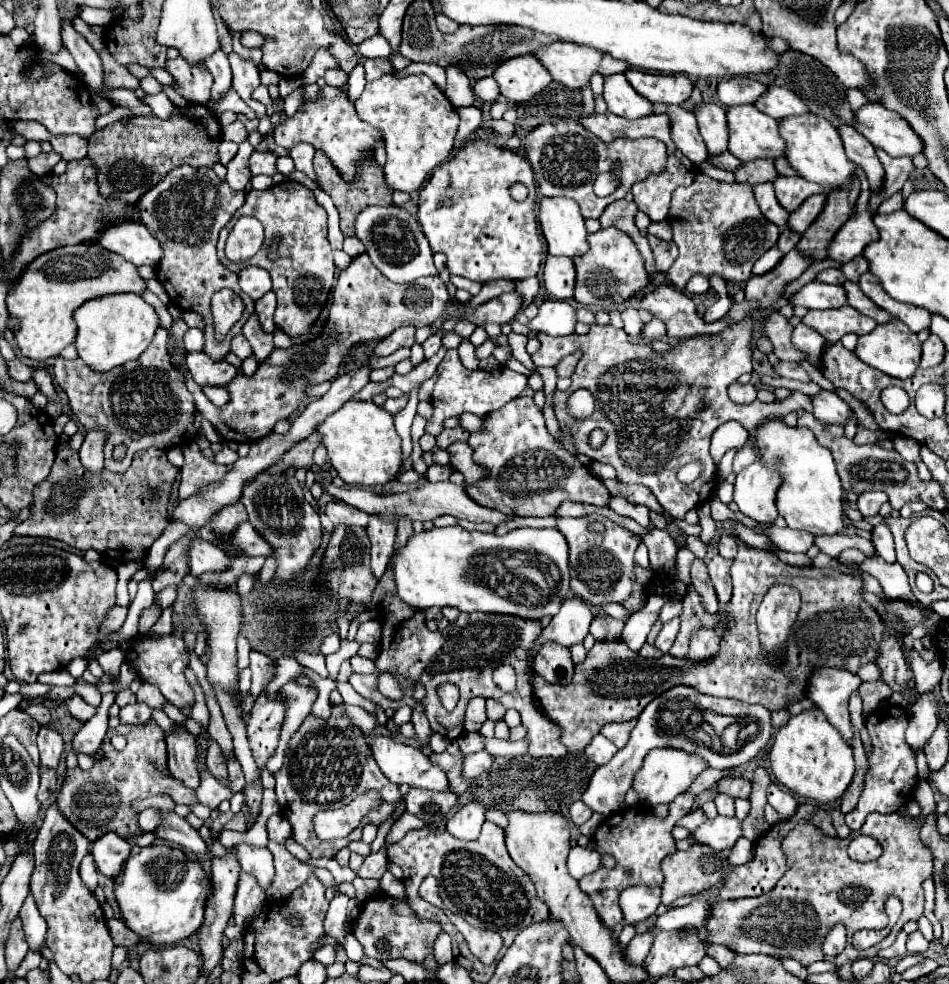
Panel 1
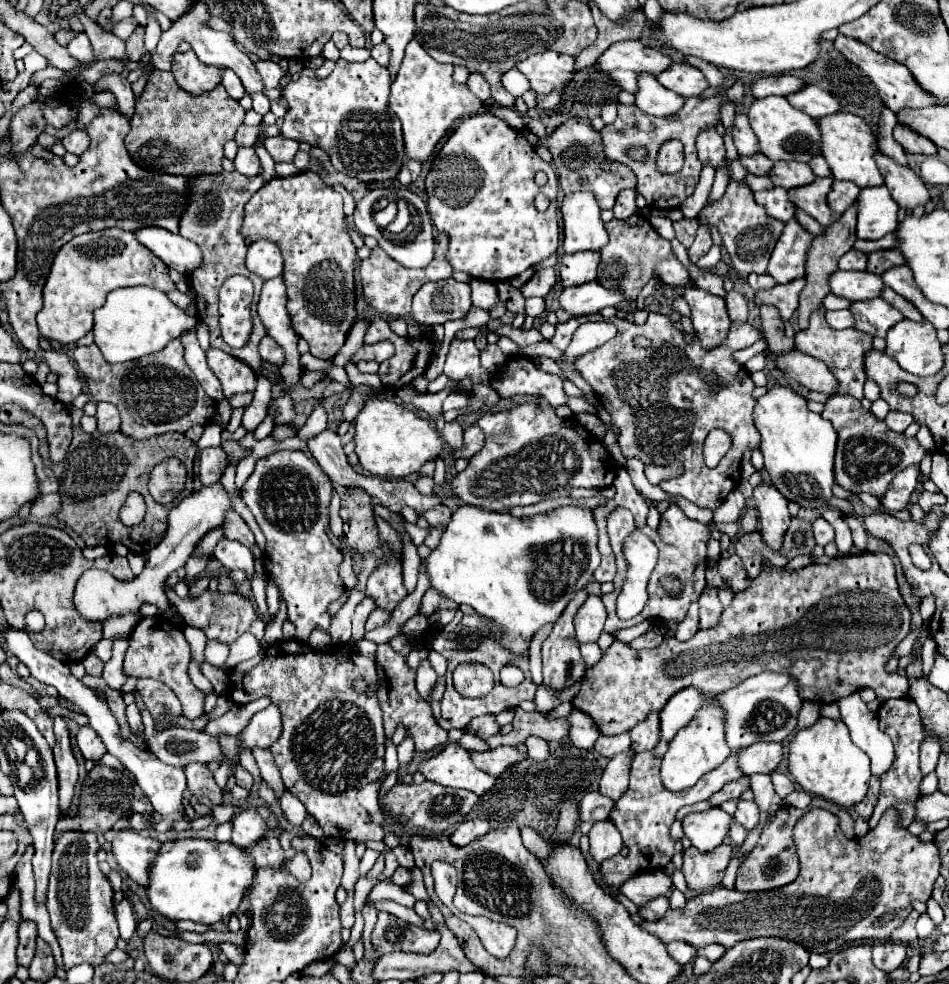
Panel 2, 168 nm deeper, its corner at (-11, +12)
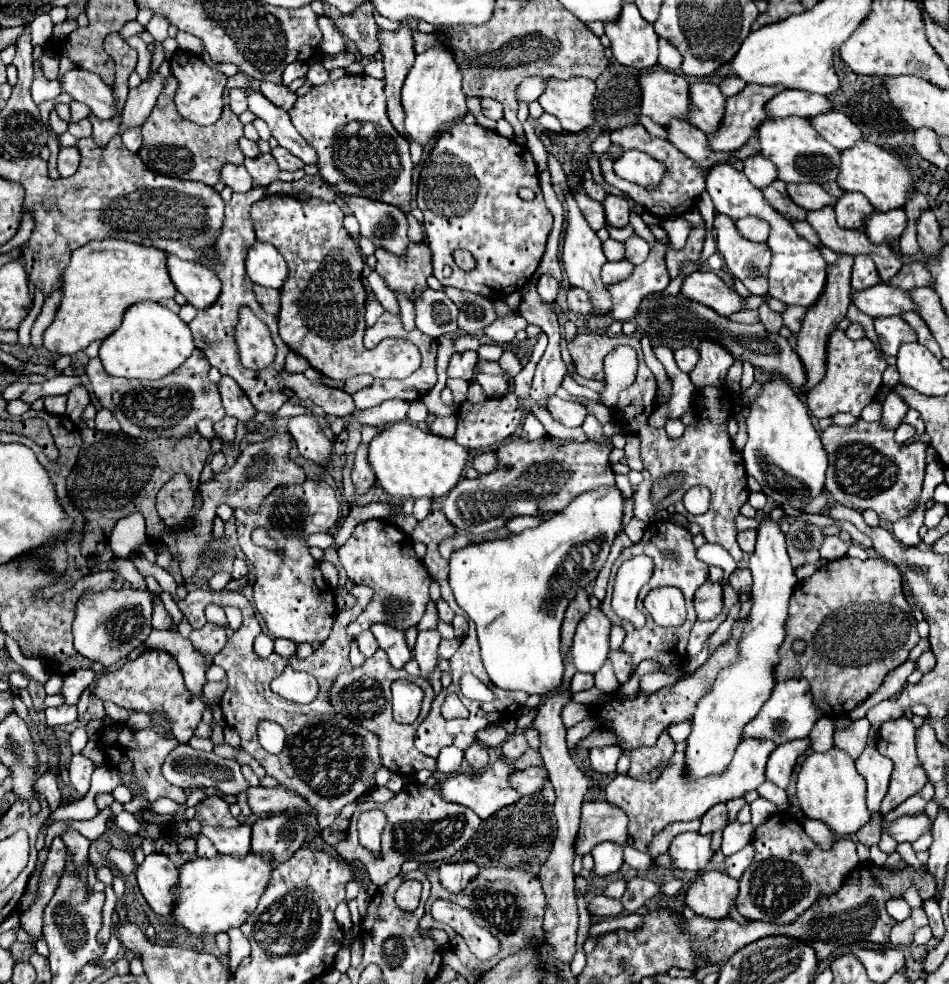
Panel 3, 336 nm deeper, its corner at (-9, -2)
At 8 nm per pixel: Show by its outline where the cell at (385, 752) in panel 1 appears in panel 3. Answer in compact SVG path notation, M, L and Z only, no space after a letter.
M496 760L494 766L486 768L486 772L480 772L480 774L458 774L458 776L448 776L444 782L440 782L442 786L442 798L444 800L450 800L450 802L458 802L470 810L474 810L482 820L490 818L494 812L498 812L500 808L504 806L510 806L510 804L516 804L520 800L520 794L510 786L510 776L516 772L518 768L502 762L502 760Z

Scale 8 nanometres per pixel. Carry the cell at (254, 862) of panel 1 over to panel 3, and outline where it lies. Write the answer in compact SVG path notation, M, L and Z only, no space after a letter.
M240 824L236 828L222 828L222 826L204 826L202 834L210 838L220 854L230 856L246 856L250 852L250 826Z

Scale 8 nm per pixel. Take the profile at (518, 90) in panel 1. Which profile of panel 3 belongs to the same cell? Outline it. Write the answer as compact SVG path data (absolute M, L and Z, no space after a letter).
M550 78L546 92L538 98L538 102L542 104L544 112L556 116L562 122L564 130L568 130L568 132L582 132L582 130L588 130L594 124L594 106L592 106L594 96L596 96L594 80L588 80L588 78L554 80L554 78Z

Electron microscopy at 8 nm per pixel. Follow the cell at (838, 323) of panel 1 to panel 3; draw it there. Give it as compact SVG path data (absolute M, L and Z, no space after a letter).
M890 316L890 318L876 318L874 328L880 340L880 346L886 354L896 356L900 344L904 342L916 342L916 332L910 328L906 320L900 316Z

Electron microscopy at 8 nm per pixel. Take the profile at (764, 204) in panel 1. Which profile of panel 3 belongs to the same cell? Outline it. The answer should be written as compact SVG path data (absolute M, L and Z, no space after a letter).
M746 216L746 218L738 220L736 228L738 228L740 236L744 236L750 242L766 242L766 236L770 232L770 228L766 228L764 220L758 220L756 216Z

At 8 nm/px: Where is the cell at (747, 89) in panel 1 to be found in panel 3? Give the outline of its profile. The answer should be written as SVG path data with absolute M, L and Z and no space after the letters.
M786 90L774 96L770 104L766 104L770 116L774 118L788 118L788 116L800 116L800 118L814 118L818 114L826 114L832 110L832 102L826 96L810 94L804 90Z

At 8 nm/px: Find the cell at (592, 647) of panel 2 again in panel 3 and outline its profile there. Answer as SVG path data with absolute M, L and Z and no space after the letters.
M576 672L572 682L570 682L570 692L576 694L576 692L582 692L582 690L588 690L594 686L594 676L586 676L582 672Z

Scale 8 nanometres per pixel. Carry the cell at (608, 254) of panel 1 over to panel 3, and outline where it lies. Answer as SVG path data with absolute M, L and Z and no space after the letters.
M698 270L690 274L682 284L682 292L690 296L690 300L698 300L714 308L722 316L744 310L744 298L710 270Z

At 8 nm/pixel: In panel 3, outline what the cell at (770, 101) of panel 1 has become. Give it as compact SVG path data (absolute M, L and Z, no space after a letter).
M836 110L828 112L826 116L816 116L810 122L838 150L848 150L862 138L860 128L846 114L836 112Z

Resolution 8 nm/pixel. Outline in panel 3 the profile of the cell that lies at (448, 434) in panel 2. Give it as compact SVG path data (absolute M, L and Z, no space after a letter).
M446 416L446 418L436 418L428 430L432 434L438 434L438 436L446 436L446 438L452 438L454 436L454 428L456 428L456 420L454 416Z

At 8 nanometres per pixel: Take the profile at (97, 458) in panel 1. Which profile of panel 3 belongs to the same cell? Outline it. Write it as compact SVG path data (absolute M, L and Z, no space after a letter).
M108 408L98 410L98 414L96 414L96 428L100 432L120 432L120 424L118 424L118 420L114 418L114 414Z

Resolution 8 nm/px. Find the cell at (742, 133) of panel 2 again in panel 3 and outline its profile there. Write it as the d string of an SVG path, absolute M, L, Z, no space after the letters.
M754 156L754 160L746 160L744 164L744 174L756 188L766 188L774 180L778 180L778 170L776 166L766 160L764 156Z

